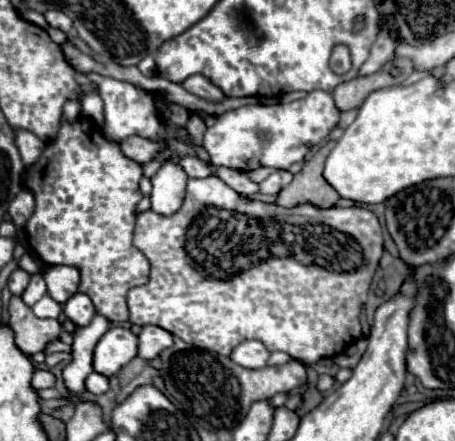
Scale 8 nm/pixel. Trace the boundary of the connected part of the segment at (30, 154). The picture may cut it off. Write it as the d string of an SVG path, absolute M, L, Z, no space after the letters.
M25 129L17 131L15 143L17 143L17 147L21 151L21 159L27 167L31 163L37 163L39 155L43 153L43 147L45 147L45 141L41 141L37 135L33 135L31 131L25 131Z

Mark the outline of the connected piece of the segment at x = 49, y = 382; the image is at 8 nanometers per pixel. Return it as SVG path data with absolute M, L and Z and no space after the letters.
M39 369L39 371L35 371L31 385L33 385L33 389L37 389L37 391L41 391L41 389L49 389L49 387L55 385L55 377L53 377L49 371Z

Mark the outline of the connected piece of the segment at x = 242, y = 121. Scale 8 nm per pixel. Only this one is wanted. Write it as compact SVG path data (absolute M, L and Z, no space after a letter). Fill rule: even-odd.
M311 91L305 99L297 99L291 103L275 103L275 105L245 105L233 111L227 111L217 117L215 125L207 127L203 147L209 153L209 161L213 167L229 167L237 171L253 171L257 167L279 167L289 169L293 163L305 159L307 151L321 143L333 127L337 127L339 109L335 107L333 95L329 91Z

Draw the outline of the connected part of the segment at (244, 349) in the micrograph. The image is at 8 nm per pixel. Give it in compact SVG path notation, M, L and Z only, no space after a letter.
M243 341L241 345L235 347L235 351L231 353L231 359L247 369L261 369L267 365L269 359L269 351L261 341Z

